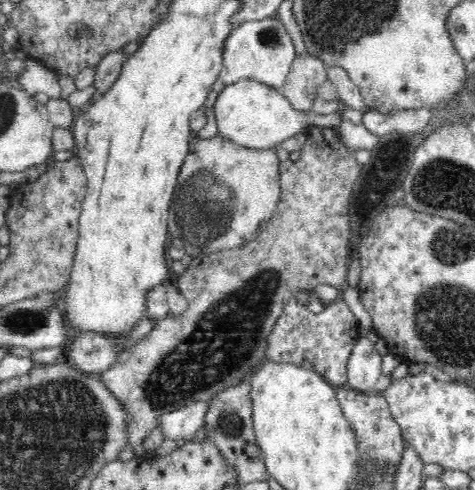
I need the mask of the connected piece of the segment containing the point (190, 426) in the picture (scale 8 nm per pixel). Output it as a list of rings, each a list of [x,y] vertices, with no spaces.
[[[192,401],[180,406],[171,413],[161,416],[160,425],[164,438],[194,438],[199,429],[205,427],[205,419],[209,413],[208,401]]]

